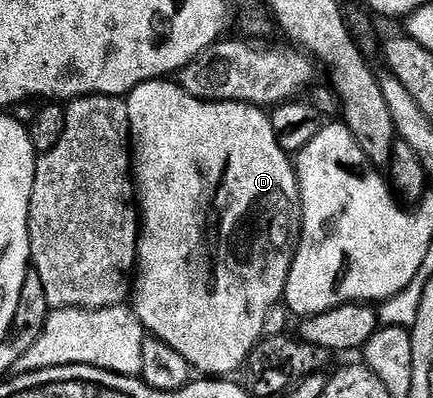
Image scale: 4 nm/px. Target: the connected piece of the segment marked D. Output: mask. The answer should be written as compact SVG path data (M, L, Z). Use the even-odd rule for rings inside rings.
M152 79L129 92L124 100L131 136L131 175L135 180L135 195L139 200L139 238L137 266L131 284L131 310L152 338L160 339L182 354L194 372L205 377L229 377L232 371L246 366L255 348L266 334L265 322L269 310L282 302L289 267L293 263L295 237L301 234L301 200L297 190L297 172L279 142L278 132L264 110L251 103L216 103L191 97L180 82Z

